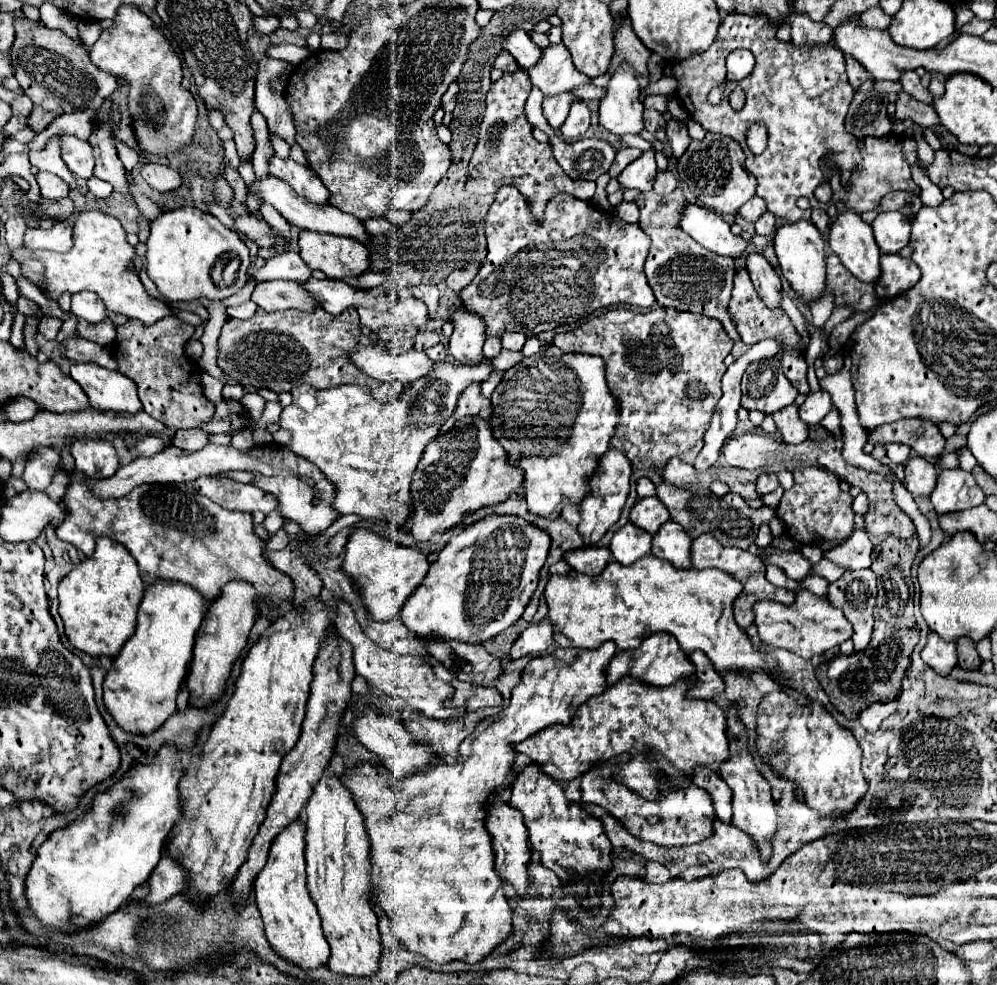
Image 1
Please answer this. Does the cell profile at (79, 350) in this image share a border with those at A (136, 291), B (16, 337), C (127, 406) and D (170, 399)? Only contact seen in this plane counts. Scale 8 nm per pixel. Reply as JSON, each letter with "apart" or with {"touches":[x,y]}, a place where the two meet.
{"A":"apart","B":"apart","C":{"touches":[97,364]},"D":{"touches":[115,361]}}

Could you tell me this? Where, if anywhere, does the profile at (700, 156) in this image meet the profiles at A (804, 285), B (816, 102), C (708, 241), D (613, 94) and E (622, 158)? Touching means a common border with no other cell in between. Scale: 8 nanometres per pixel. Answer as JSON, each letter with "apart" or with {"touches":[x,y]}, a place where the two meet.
{"A":"apart","B":{"touches":[743,153]},"C":{"touches":[712,211]},"D":"apart","E":"apart"}

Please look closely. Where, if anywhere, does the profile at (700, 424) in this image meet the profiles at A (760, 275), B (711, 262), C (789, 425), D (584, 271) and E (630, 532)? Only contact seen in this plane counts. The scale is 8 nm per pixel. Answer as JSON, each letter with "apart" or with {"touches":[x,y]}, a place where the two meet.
{"A":"apart","B":{"touches":[694,312]},"C":"apart","D":{"touches":[578,323]},"E":"apart"}

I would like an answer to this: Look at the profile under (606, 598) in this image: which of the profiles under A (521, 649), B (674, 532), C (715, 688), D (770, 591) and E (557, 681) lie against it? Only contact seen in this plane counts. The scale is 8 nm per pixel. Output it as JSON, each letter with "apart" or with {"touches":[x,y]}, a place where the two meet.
{"A":{"touches":[552,623]},"B":{"touches":[669,562]},"C":{"touches":[707,657]},"D":{"touches":[737,596]},"E":{"touches":[598,647]}}

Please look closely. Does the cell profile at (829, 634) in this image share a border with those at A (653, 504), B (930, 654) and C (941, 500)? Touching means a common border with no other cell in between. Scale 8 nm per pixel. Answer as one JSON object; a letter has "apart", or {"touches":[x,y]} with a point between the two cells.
{"A":"apart","B":"apart","C":"apart"}

